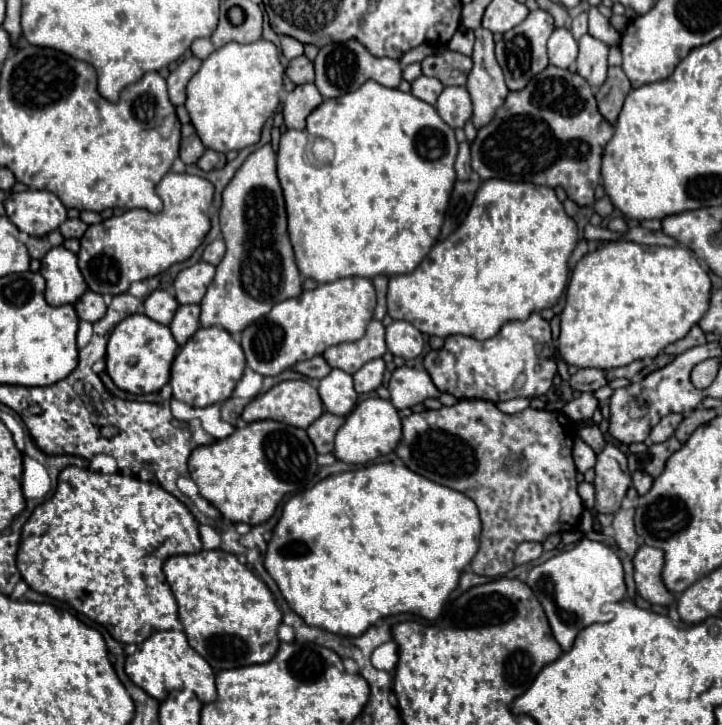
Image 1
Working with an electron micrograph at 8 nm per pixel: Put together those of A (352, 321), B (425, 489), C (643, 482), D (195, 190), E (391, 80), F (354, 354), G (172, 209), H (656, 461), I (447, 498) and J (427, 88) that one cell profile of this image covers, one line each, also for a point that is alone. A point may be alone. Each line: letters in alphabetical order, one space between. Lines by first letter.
A
B I
C
D G
E
F
H
J

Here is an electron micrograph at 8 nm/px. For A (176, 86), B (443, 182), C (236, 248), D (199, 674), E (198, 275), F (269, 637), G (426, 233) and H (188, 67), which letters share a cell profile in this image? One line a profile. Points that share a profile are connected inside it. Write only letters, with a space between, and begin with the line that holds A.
A H
B G
C
D
E
F

